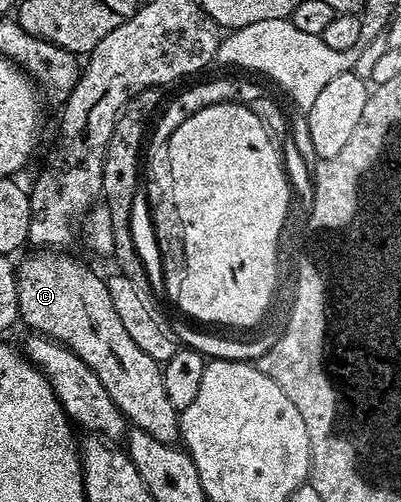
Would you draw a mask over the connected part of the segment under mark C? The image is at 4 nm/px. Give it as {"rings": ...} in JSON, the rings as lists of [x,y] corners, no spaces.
{"rings":[[[42,248],[30,253],[34,254],[16,266],[19,319],[23,323],[26,321],[31,331],[55,338],[76,352],[76,356],[100,376],[100,384],[108,388],[108,396],[112,396],[116,408],[120,408],[131,427],[148,432],[148,436],[156,436],[156,440],[177,443],[180,414],[168,400],[162,366],[152,360],[148,352],[142,351],[132,341],[132,336],[128,336],[124,324],[120,324],[112,296],[108,296],[106,278],[89,270],[70,252]]]}

